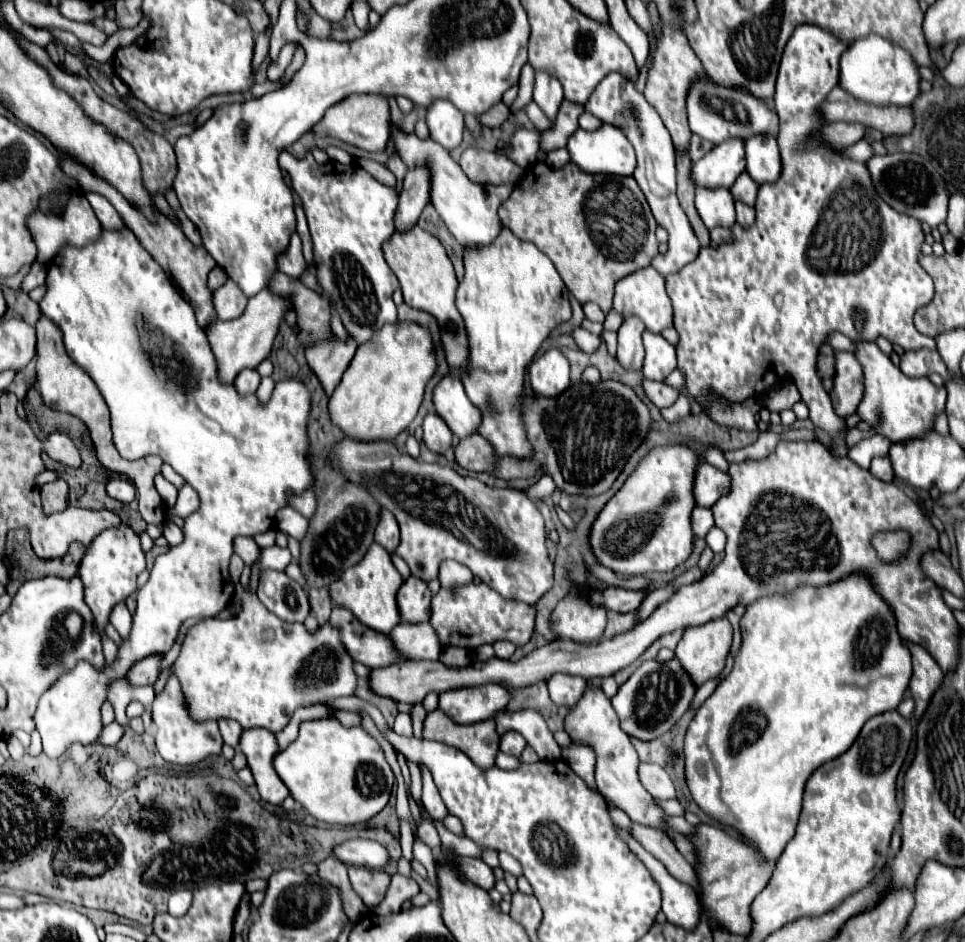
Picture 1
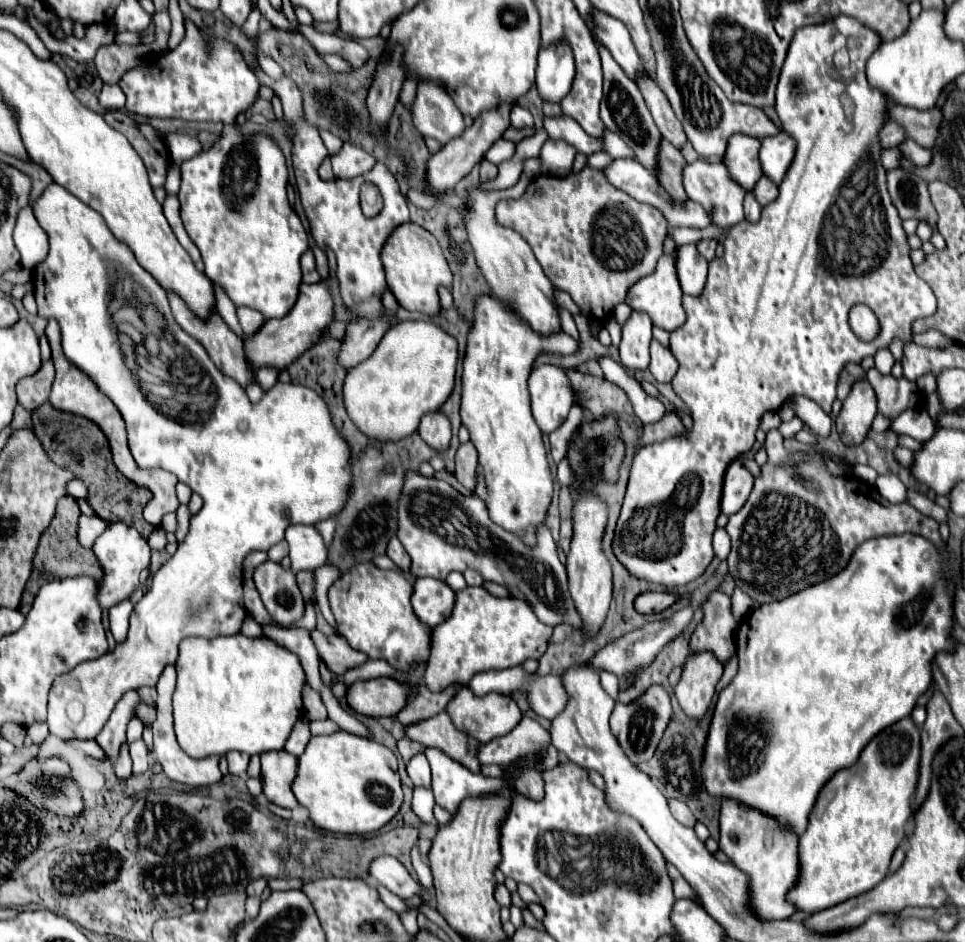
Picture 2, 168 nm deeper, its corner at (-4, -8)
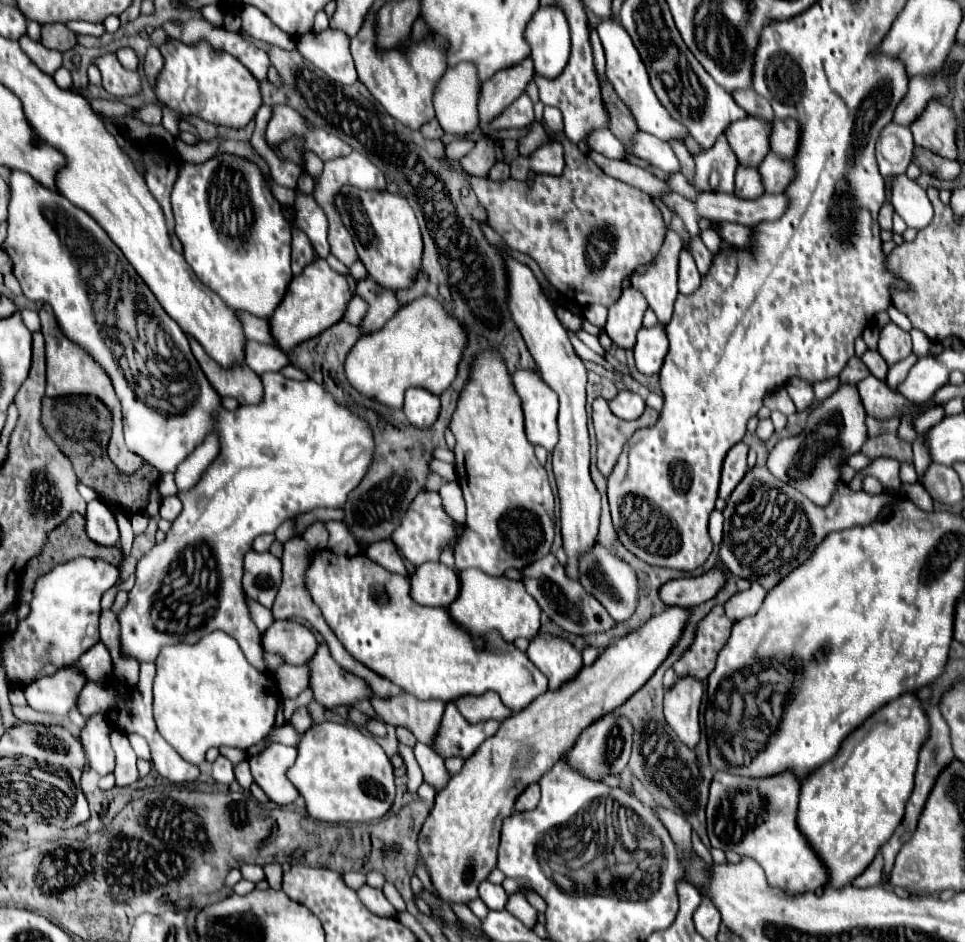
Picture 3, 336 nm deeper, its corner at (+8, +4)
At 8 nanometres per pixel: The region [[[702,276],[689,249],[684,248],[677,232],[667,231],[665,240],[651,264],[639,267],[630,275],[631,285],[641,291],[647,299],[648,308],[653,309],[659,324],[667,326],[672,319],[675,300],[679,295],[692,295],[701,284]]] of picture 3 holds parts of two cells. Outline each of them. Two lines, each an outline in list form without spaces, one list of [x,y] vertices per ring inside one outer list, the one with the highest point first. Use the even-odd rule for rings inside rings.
[[[668,230],[661,249],[655,255],[651,264],[639,267],[630,275],[630,286],[643,293],[645,299],[647,299],[648,308],[653,309],[659,324],[663,326],[667,326],[669,320],[672,319],[675,300],[680,295],[678,290],[678,267],[682,249],[684,249],[684,245],[680,235]]]
[[[682,249],[678,267],[678,290],[680,295],[692,295],[701,284],[702,276],[689,249]]]

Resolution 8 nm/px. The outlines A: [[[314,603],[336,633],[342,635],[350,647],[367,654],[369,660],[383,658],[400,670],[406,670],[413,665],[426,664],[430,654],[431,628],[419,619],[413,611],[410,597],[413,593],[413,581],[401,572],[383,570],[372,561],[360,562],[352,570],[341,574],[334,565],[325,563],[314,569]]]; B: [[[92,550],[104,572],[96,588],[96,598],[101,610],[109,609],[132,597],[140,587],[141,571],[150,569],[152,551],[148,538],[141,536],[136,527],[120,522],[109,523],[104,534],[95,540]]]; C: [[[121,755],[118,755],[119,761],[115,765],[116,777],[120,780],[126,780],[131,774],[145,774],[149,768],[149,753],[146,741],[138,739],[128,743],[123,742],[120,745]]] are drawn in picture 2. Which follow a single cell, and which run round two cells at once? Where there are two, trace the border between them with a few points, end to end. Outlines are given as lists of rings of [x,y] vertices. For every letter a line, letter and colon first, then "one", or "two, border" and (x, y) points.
A: two, border (341, 574), (327, 589), (327, 600), (338, 632)
B: one
C: two, border (128, 743), (130, 758), (132, 772)

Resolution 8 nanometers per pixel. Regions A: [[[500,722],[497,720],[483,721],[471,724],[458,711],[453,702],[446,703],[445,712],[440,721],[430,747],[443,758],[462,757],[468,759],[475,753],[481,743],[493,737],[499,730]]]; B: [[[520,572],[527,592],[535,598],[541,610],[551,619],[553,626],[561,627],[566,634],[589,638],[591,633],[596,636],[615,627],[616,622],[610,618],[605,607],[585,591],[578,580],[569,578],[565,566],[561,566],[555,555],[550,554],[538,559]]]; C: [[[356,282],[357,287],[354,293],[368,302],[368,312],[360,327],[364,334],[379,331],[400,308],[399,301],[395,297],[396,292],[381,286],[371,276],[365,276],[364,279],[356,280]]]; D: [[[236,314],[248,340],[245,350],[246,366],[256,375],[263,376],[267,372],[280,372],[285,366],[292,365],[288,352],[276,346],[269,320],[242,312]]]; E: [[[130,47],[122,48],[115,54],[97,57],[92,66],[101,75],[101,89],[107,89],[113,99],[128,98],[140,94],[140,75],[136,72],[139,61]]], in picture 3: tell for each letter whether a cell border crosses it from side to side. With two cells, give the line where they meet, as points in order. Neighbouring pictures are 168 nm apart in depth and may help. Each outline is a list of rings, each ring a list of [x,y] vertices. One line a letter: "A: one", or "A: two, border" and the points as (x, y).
A: one
B: one
C: one
D: two, border (248, 340), (257, 340), (275, 346)
E: two, border (115, 54), (121, 64), (135, 72)

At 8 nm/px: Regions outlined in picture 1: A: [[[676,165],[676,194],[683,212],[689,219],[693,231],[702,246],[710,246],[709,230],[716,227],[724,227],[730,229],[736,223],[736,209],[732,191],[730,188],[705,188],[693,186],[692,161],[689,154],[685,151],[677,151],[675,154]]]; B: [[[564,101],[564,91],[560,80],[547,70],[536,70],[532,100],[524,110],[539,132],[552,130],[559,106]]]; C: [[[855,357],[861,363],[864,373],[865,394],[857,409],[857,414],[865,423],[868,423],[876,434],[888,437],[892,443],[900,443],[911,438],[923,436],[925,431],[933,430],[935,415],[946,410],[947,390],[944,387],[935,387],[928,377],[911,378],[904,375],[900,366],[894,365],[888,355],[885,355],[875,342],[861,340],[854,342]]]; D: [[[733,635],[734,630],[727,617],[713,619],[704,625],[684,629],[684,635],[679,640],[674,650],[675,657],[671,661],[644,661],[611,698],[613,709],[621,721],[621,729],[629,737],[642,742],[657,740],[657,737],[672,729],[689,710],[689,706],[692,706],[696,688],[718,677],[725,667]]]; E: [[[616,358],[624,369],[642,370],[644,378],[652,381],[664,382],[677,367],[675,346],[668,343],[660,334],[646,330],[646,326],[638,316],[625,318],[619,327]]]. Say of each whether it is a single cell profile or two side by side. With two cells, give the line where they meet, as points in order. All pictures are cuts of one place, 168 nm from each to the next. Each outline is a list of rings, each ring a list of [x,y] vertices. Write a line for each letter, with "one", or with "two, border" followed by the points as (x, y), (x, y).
A: two, border (696, 187), (694, 189), (693, 203), (702, 223), (708, 230)
B: two, border (532, 99), (542, 110), (553, 120)
C: one
D: two, border (674, 658), (685, 673), (695, 688)
E: two, border (646, 330), (641, 335), (643, 351), (645, 353), (642, 369)

